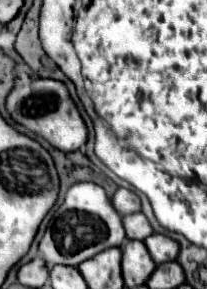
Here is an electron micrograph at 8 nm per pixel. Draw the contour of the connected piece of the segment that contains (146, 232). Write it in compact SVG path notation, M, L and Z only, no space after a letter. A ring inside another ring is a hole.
M143 213L125 215L125 217L123 217L123 227L125 227L127 239L139 239L139 241L143 241L145 237L149 237L149 235L153 233L153 229L151 229L151 225L147 223L147 219L145 219Z

